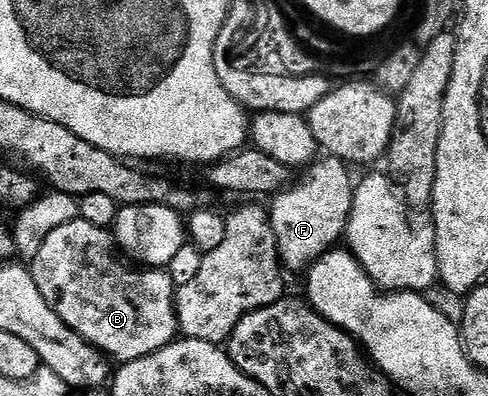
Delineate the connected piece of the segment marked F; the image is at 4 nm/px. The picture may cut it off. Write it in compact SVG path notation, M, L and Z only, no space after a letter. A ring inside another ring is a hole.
M332 157L322 158L314 162L312 166L304 172L301 184L290 185L284 191L272 196L273 207L268 208L269 220L275 229L277 238L277 248L281 251L282 264L294 267L295 270L304 272L313 266L317 260L321 259L342 242L346 234L349 218L355 213L355 182L349 176L350 168L341 159Z

